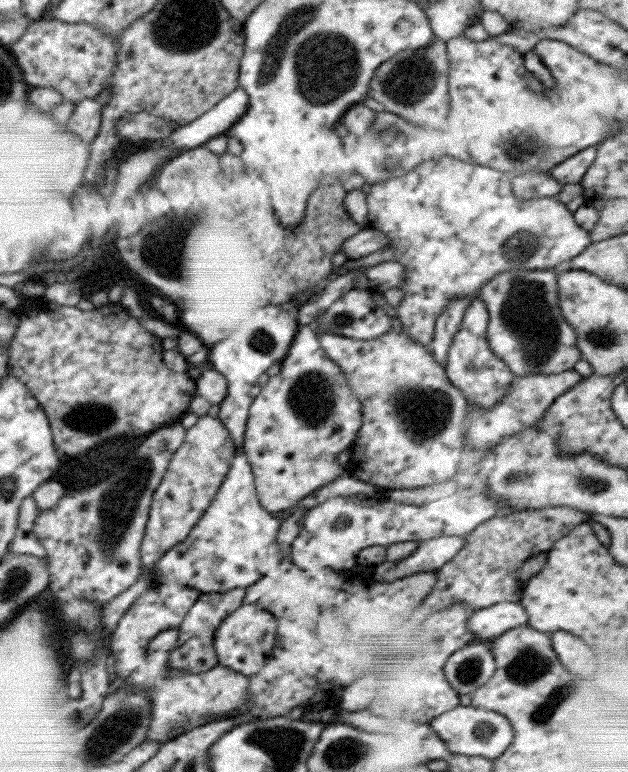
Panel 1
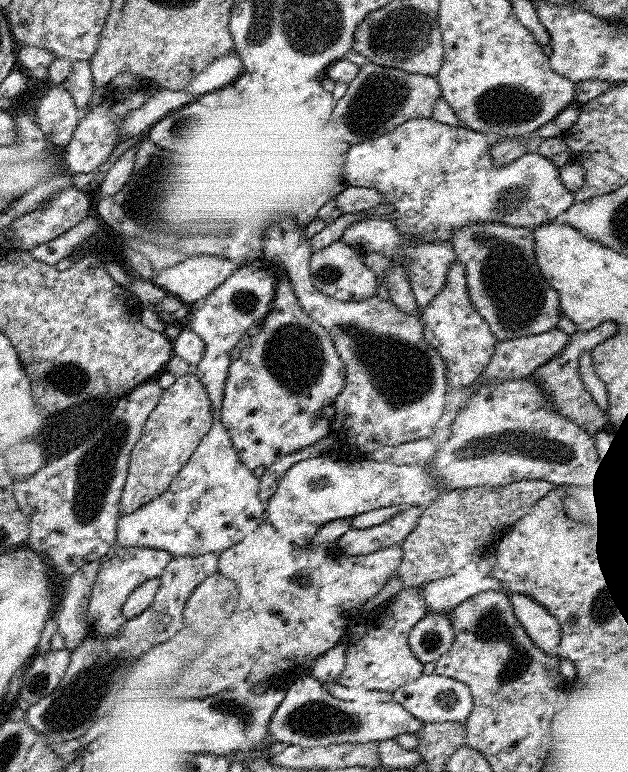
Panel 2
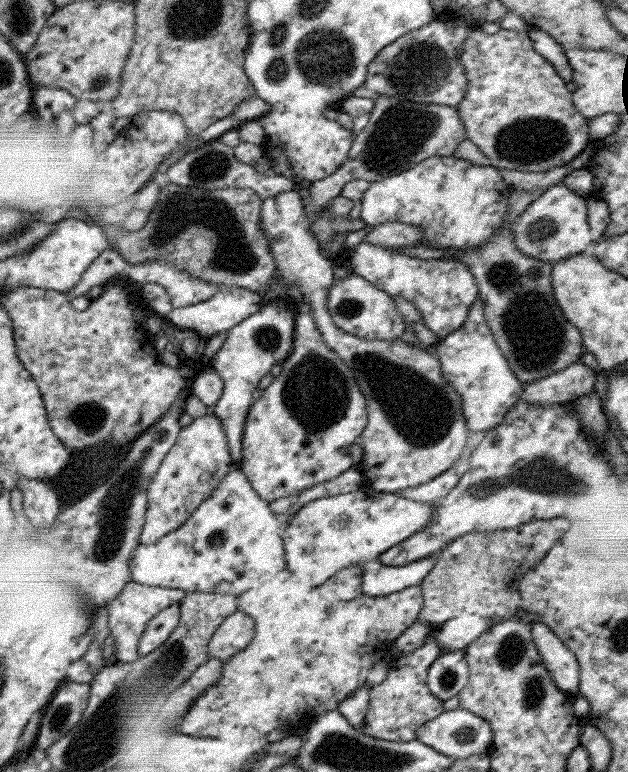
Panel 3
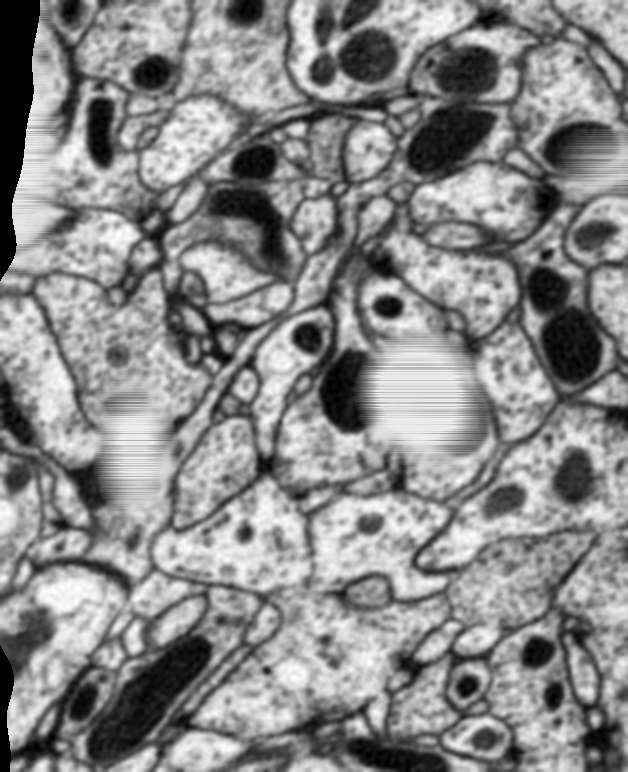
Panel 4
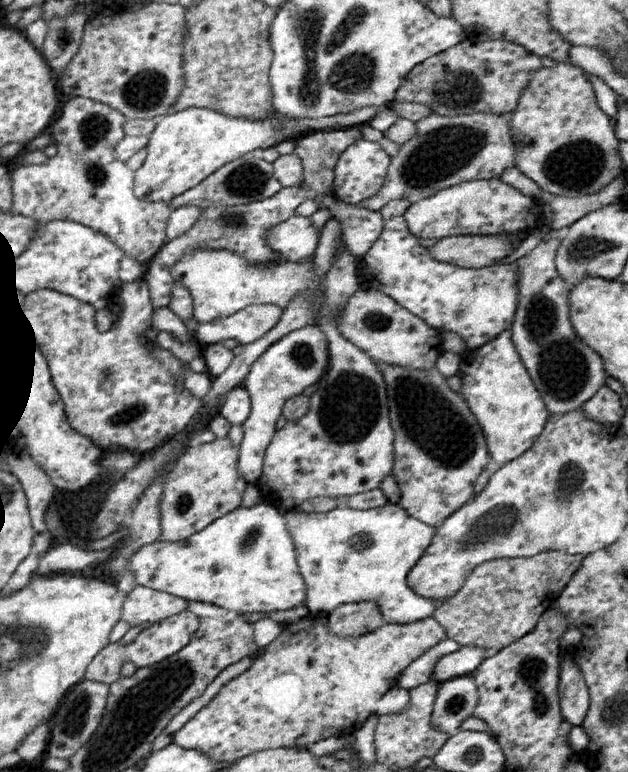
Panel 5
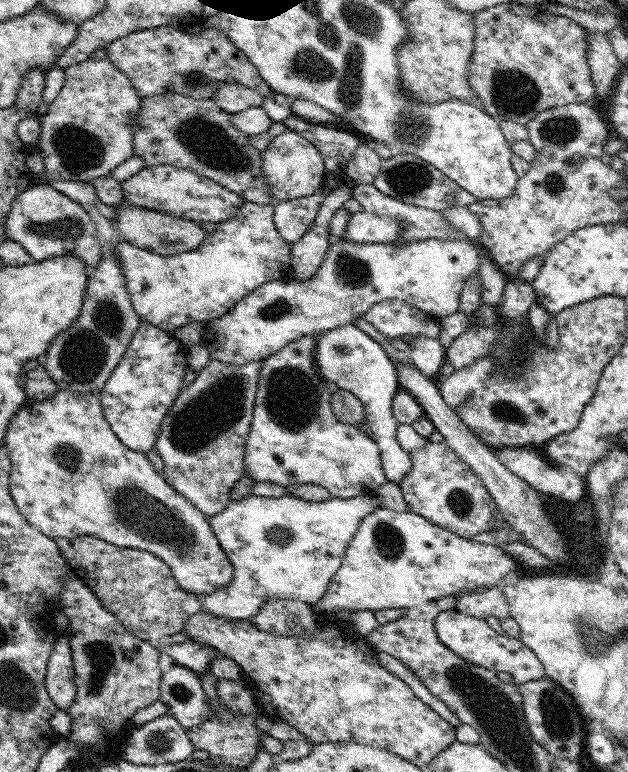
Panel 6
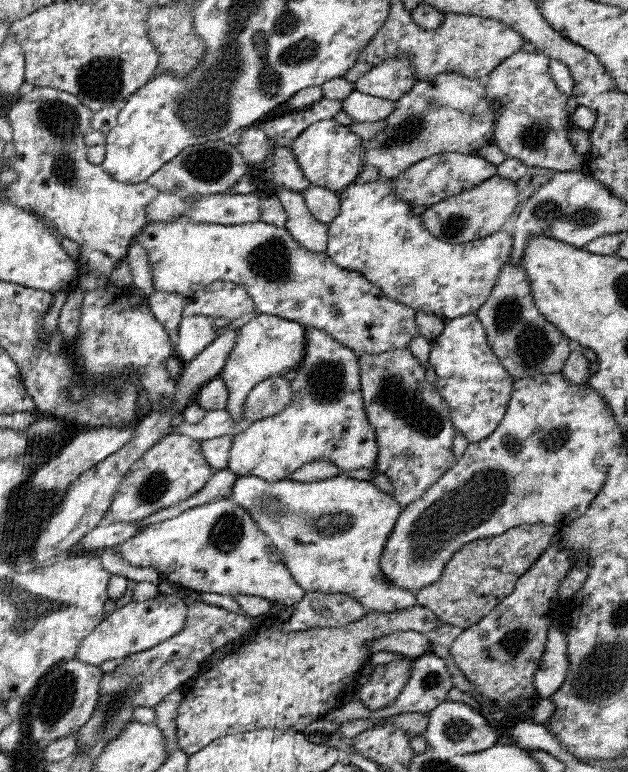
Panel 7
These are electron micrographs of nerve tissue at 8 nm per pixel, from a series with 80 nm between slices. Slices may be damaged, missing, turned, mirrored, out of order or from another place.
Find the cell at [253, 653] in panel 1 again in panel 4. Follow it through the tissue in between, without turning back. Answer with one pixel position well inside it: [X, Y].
[268, 620]

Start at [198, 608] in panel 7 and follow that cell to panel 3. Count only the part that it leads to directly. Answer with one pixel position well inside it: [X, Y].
[124, 701]

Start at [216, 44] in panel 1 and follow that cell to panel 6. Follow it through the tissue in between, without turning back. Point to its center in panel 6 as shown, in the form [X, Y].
[433, 64]

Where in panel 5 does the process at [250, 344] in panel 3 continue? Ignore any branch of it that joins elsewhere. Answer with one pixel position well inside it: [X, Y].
[299, 360]

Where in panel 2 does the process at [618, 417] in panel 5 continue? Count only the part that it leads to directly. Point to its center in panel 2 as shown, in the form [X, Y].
[514, 359]

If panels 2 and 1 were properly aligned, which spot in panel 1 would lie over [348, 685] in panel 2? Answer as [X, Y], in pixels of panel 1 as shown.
[383, 715]

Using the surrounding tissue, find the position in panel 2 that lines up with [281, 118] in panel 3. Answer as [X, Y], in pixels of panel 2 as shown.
[260, 81]

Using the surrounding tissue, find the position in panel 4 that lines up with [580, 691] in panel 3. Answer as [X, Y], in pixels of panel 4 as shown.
[604, 702]

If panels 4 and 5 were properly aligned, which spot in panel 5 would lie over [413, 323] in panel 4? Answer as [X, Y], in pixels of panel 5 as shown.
[405, 341]

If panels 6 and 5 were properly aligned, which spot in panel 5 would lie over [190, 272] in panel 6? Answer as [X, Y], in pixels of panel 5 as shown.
[459, 283]

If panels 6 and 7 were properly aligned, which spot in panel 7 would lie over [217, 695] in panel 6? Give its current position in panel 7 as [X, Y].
[398, 682]

